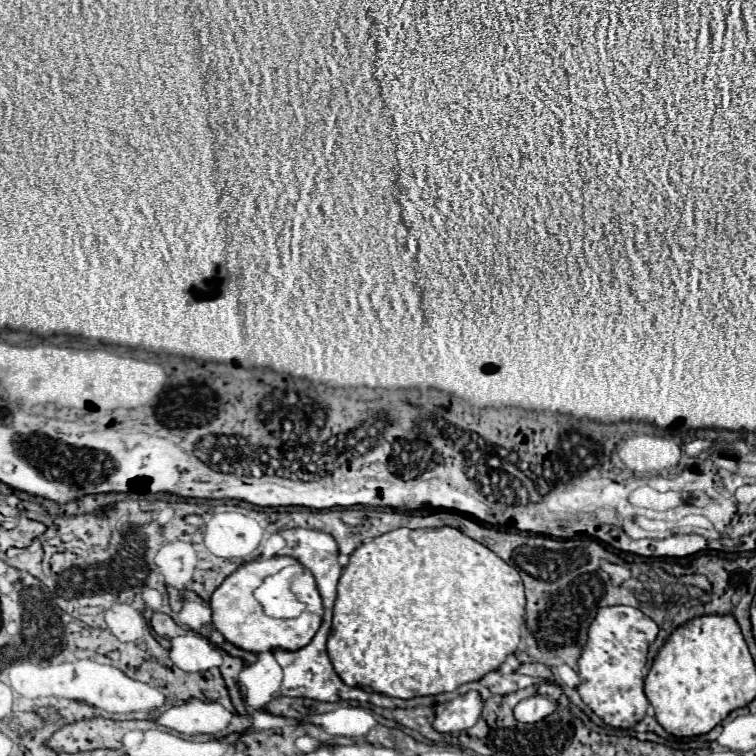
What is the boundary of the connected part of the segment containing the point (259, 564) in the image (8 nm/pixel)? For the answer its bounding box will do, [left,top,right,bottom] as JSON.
[210,556,322,654]

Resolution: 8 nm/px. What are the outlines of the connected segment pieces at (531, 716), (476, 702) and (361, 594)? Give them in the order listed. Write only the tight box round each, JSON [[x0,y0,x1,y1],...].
[[514,694,556,724],[434,692,482,734],[328,528,526,698]]

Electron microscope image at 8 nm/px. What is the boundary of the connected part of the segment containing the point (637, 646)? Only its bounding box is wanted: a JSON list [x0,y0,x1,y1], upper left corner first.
[578,606,658,728]

